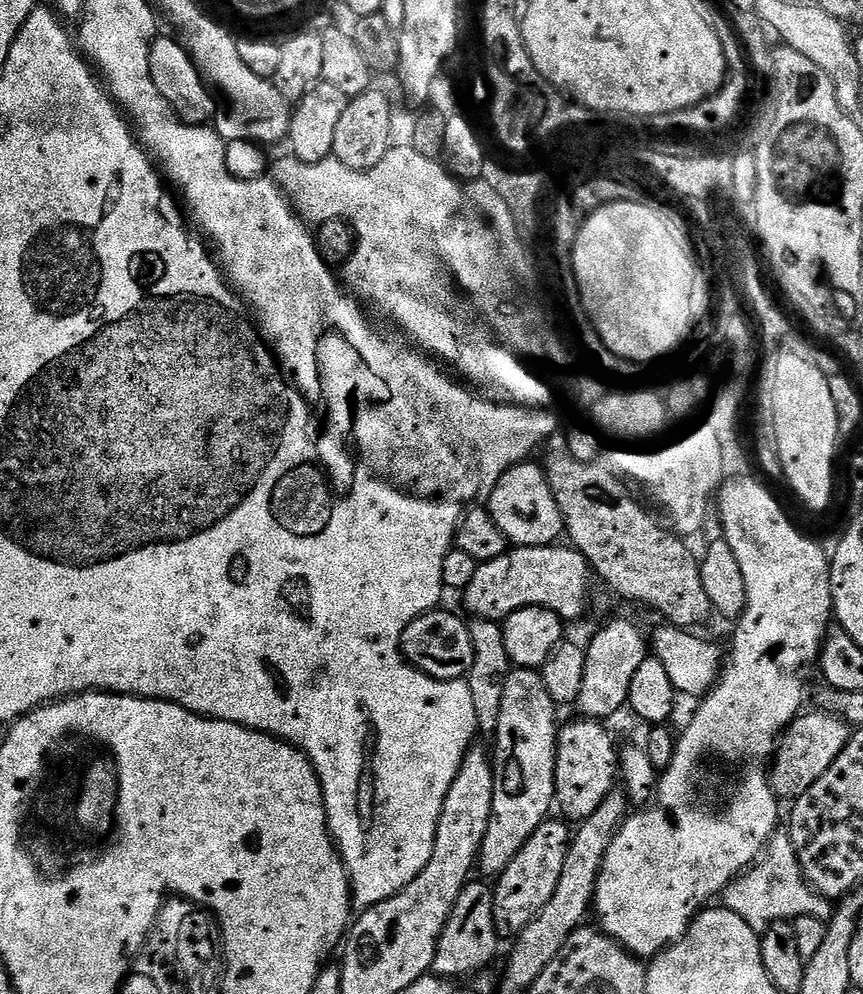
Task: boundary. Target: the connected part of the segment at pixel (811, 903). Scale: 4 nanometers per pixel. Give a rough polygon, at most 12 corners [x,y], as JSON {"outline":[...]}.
{"outline":[[787,831],[722,893],[750,930],[803,916],[833,901],[804,880]]}

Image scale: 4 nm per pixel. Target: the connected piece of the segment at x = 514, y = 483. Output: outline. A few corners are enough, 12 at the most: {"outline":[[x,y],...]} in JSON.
{"outline":[[508,468],[486,507],[509,545],[565,535],[544,469]]}

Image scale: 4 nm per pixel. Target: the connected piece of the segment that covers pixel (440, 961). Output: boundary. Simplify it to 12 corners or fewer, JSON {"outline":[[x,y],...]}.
{"outline":[[464,885],[438,938],[435,975],[487,966],[493,889]]}

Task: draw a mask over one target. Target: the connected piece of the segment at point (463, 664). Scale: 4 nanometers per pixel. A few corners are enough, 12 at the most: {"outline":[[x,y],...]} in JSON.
{"outline":[[422,614],[400,635],[400,655],[435,680],[474,666],[463,615]]}

